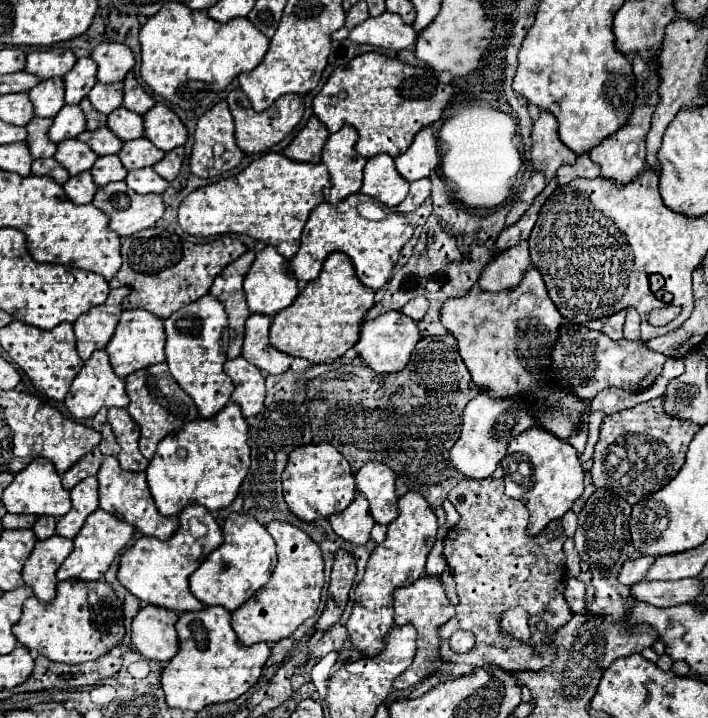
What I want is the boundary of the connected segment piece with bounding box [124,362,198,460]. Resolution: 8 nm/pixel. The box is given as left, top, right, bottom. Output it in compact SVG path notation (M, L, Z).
M154 364L146 370L138 370L130 376L124 378L126 382L126 394L130 396L130 404L128 404L128 412L130 416L136 420L136 424L140 426L140 452L144 458L152 460L158 442L168 436L170 432L178 430L180 426L184 426L186 422L198 418L198 408L194 404L194 400L178 386L178 382L172 378L168 364Z

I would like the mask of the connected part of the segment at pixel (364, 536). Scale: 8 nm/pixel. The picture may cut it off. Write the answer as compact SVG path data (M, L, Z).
M356 494L352 504L330 516L334 532L350 544L366 544L370 540L370 530L376 524L368 510L368 500L362 494Z

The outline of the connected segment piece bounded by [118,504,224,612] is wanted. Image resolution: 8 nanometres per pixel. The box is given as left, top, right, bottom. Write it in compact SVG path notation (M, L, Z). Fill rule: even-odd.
M190 504L180 512L180 528L178 532L164 542L158 542L152 536L142 536L138 538L124 554L120 560L120 570L118 570L118 580L142 602L146 604L154 604L154 606L162 606L168 610L176 610L176 612L190 612L190 610L202 610L204 604L200 600L196 600L196 596L192 596L190 588L188 588L188 578L190 574L200 566L200 562L212 552L216 550L220 544L224 542L222 530L218 526L218 522L214 520L214 516L198 506L198 504ZM196 516L200 522L204 522L208 526L208 534L204 538L194 540L188 532L188 520Z

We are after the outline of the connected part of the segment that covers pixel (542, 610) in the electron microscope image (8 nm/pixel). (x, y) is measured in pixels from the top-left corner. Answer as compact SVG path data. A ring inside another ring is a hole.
M494 478L478 482L462 480L450 490L448 500L458 510L460 522L444 538L444 558L456 580L460 604L456 606L456 616L440 628L442 660L464 662L476 668L494 666L502 670L540 670L548 666L554 660L554 648L542 640L564 626L572 616L562 596L562 588L566 588L566 556L562 550L566 534L560 520L554 520L538 536L528 536L526 506L520 500L508 498L504 494L504 482ZM514 606L522 606L530 614L530 642L502 636L498 628L500 614ZM538 622L546 624L544 632L536 630ZM458 630L470 630L476 636L476 646L466 654L450 650L448 640ZM534 642L536 648L530 648Z

